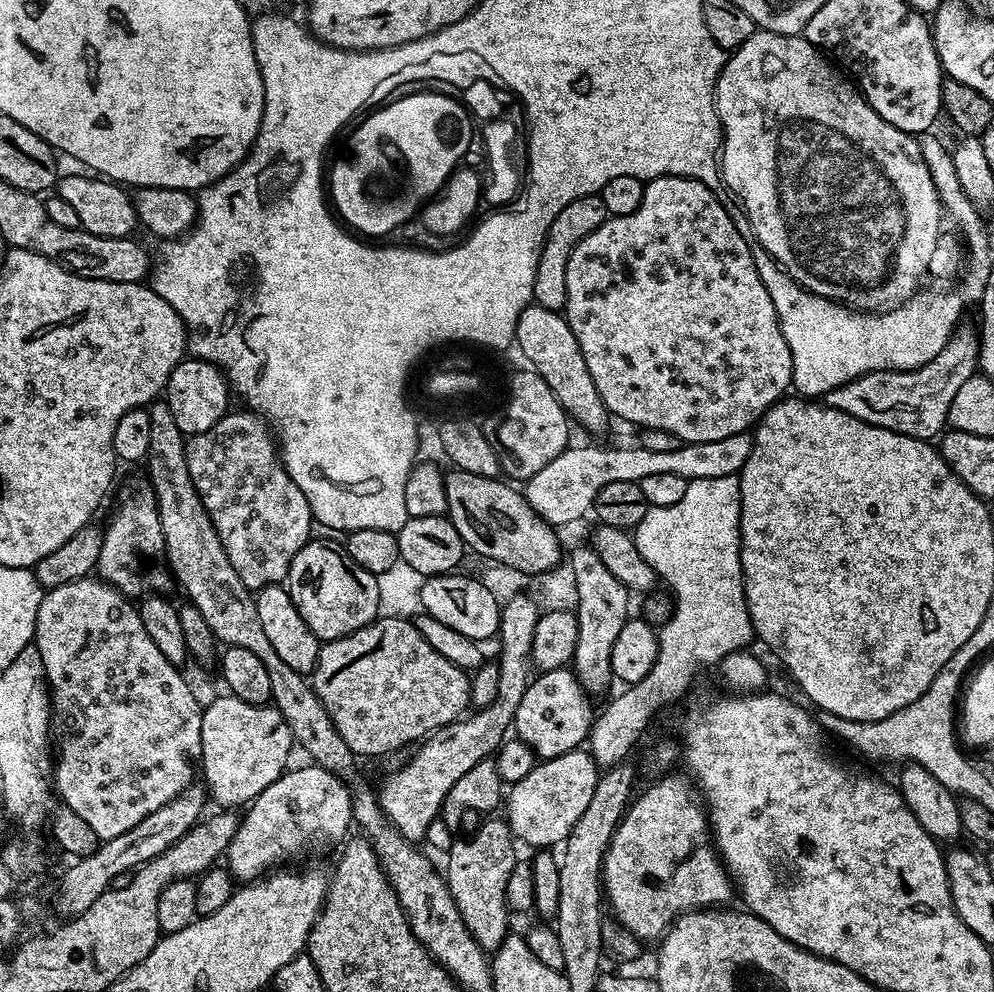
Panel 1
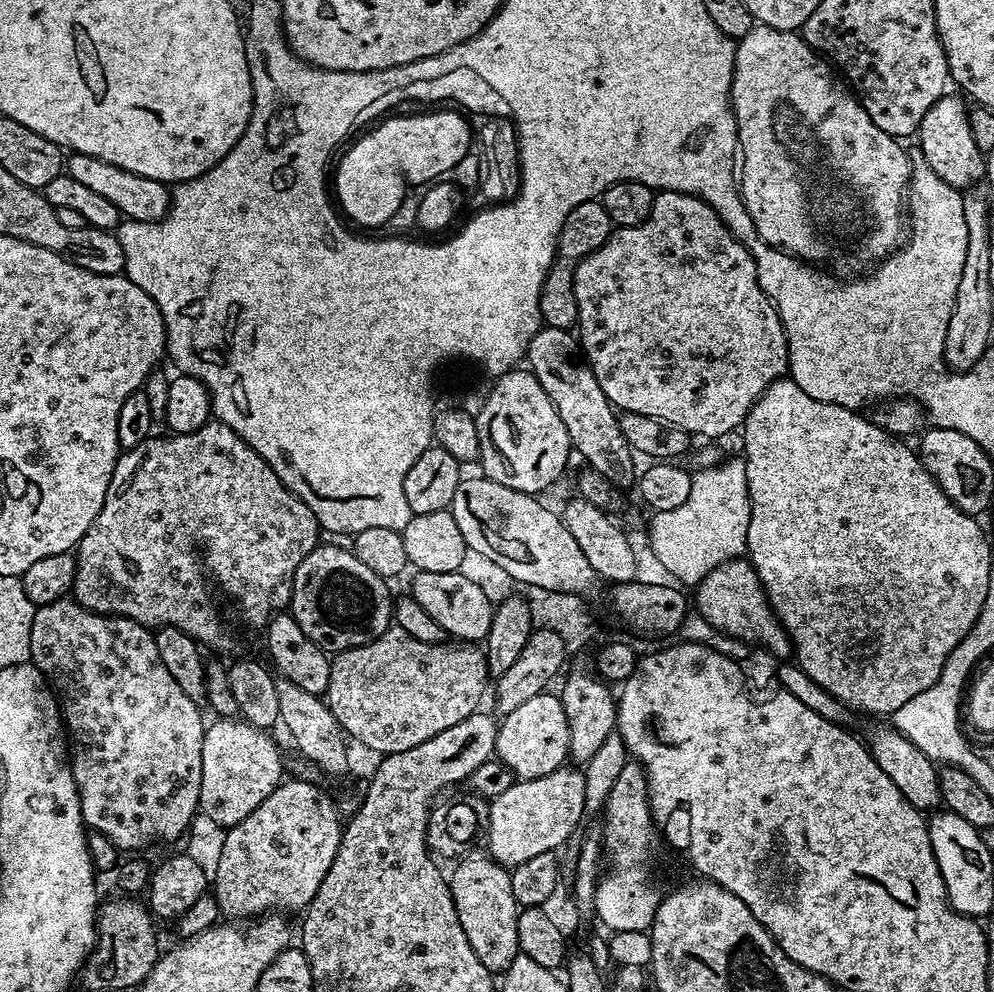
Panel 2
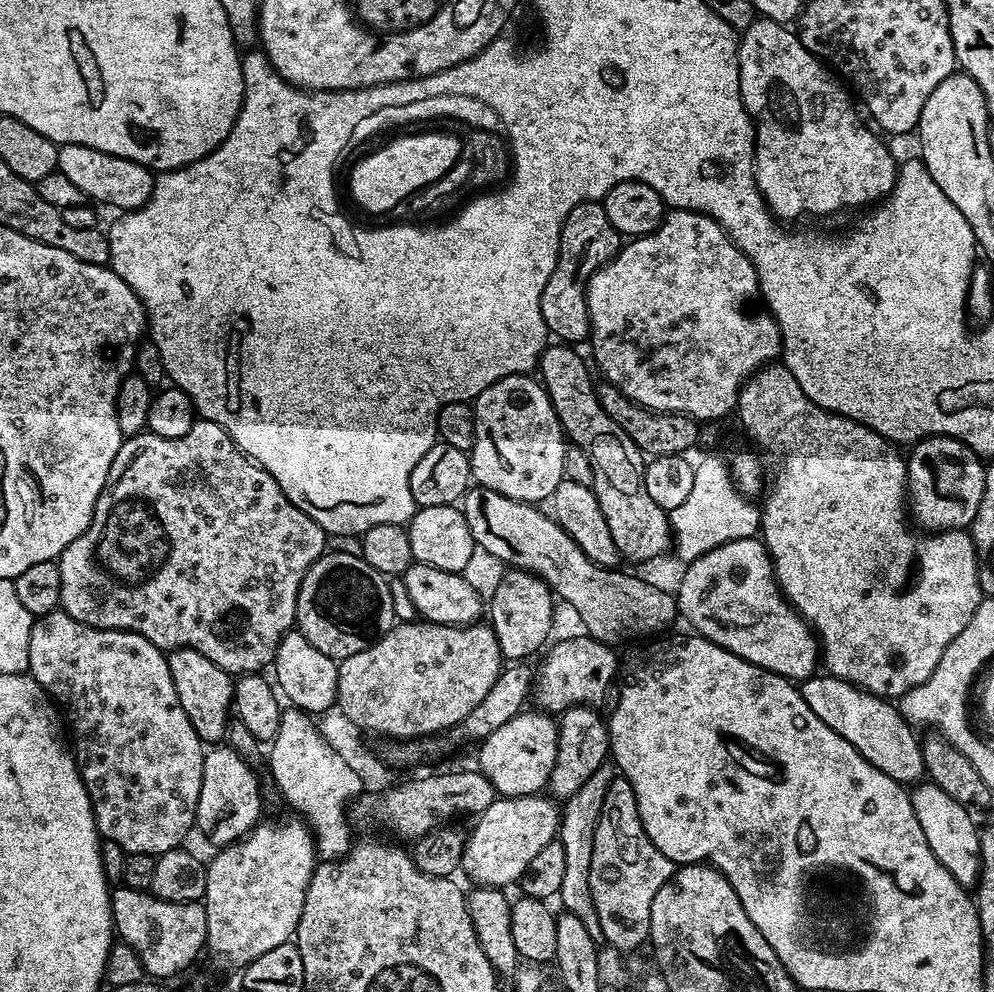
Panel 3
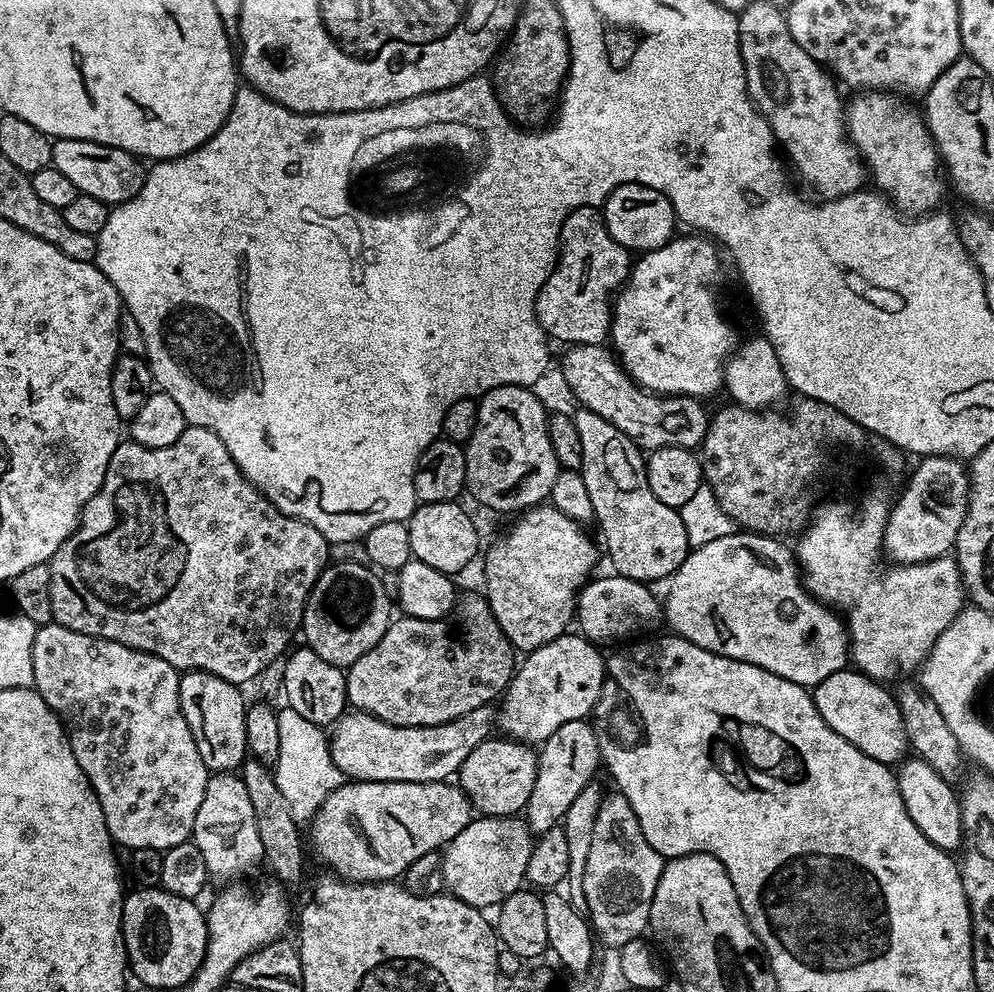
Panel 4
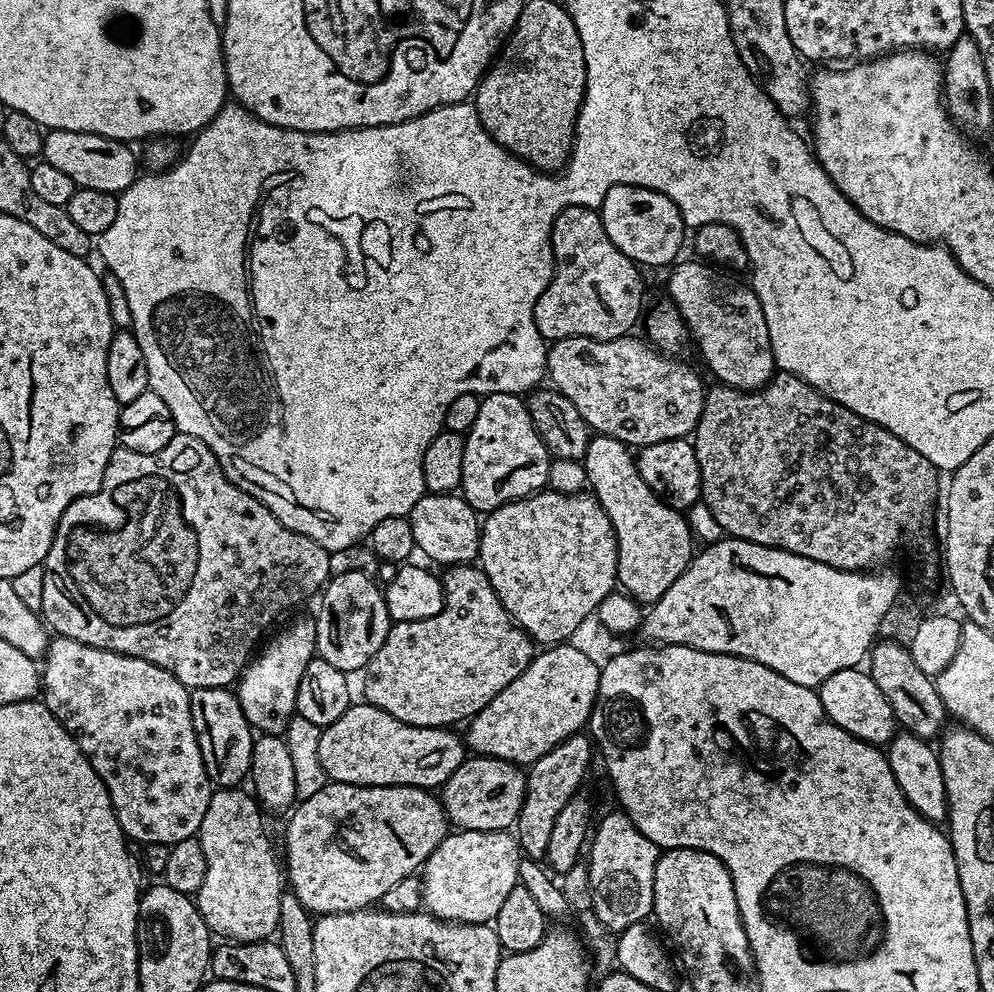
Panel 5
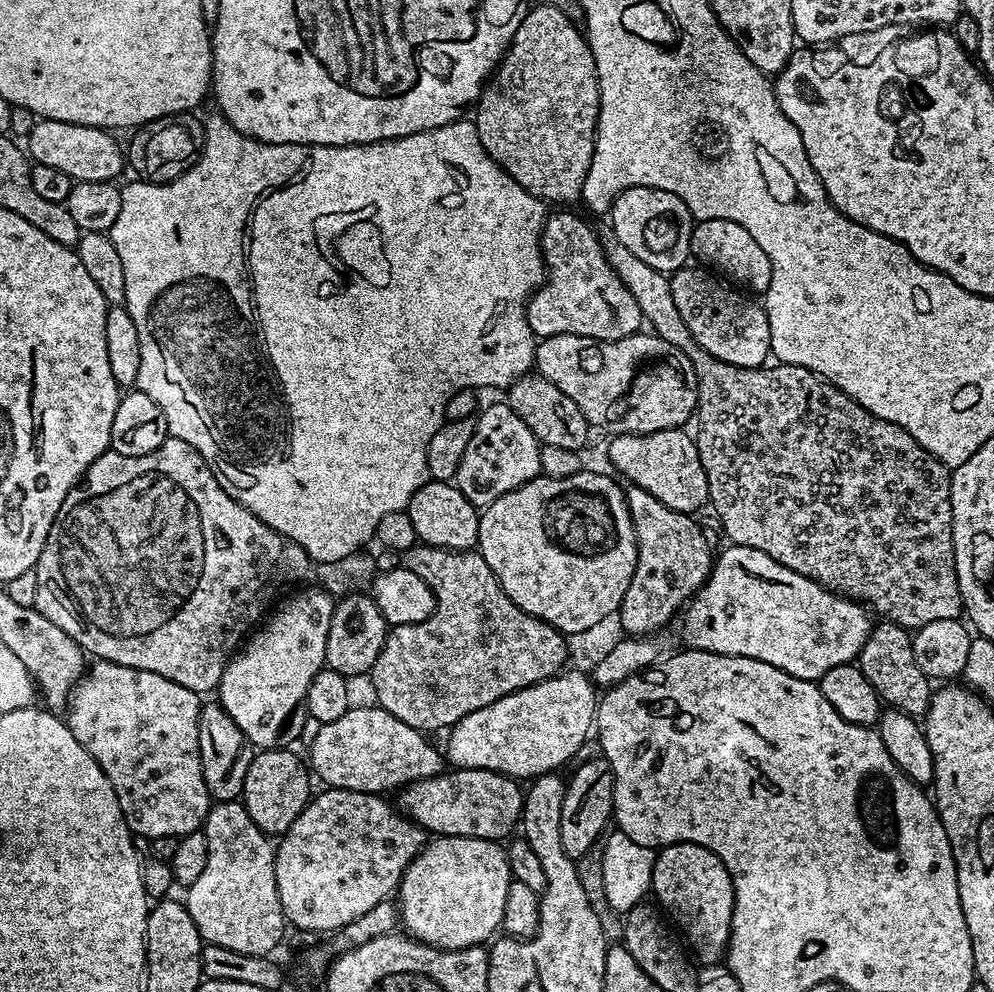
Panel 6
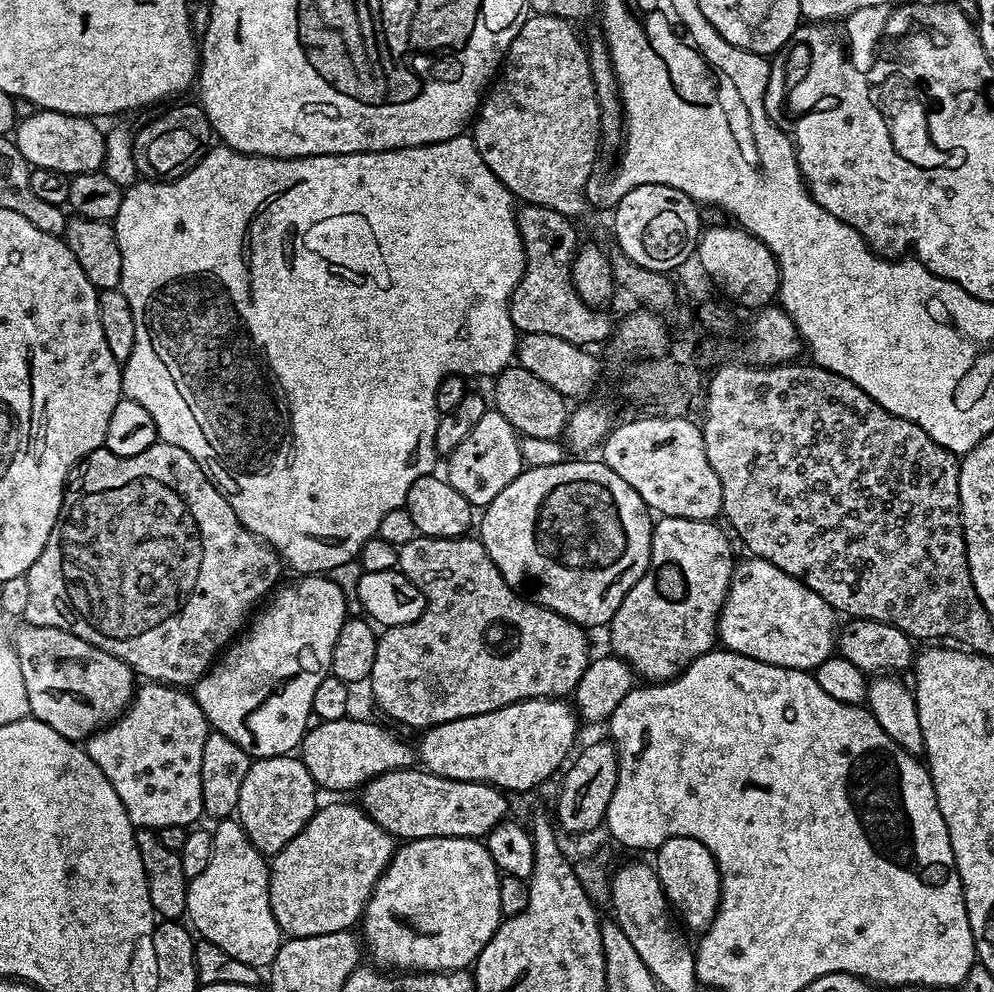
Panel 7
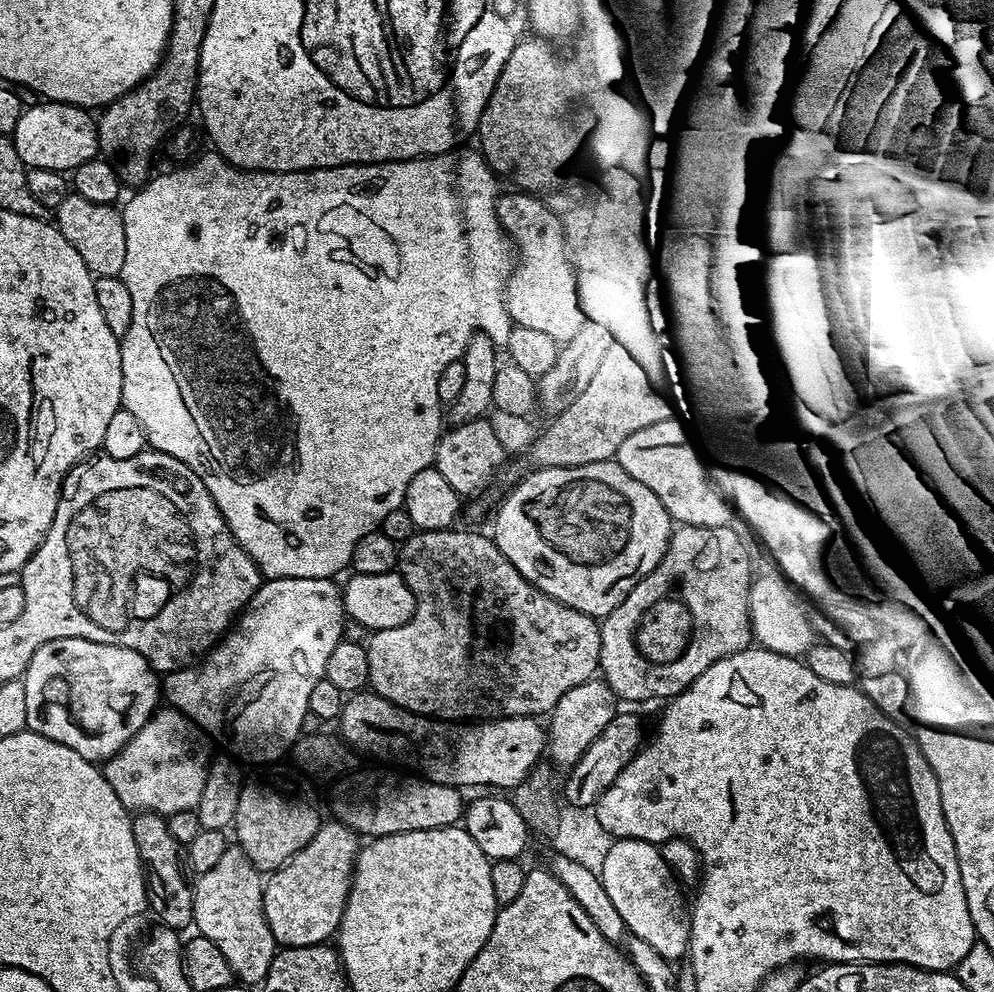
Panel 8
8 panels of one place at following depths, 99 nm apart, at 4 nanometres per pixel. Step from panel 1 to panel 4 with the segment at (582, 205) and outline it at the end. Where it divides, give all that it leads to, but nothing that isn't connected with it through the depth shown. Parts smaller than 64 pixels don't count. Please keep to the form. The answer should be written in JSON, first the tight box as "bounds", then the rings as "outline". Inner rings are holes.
{"bounds":[536,207,633,346],"outline":[[[599,207],[575,208],[566,218],[560,231],[560,254],[556,258],[556,268],[550,274],[550,278],[546,278],[536,299],[536,317],[544,327],[545,333],[553,341],[561,340],[564,346],[604,344],[612,330],[614,293],[624,287],[624,281],[628,279],[633,263],[629,249],[614,242],[604,221],[604,213]]]}

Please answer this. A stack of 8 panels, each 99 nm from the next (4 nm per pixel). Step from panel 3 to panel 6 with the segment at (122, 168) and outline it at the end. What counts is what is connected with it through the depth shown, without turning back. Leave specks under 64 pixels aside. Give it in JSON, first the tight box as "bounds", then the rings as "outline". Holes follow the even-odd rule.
{"bounds":[26,119,126,182],"outline":[[[37,119],[34,130],[26,138],[26,152],[35,163],[42,166],[55,166],[62,170],[74,182],[115,181],[116,175],[126,168],[126,152],[115,140],[111,131],[82,126],[74,122],[58,122],[57,120]]]}

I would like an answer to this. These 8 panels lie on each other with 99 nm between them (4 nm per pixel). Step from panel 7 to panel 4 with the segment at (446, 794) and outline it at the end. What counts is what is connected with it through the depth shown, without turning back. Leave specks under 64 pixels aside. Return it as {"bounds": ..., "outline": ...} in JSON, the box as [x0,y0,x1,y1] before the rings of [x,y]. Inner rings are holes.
{"bounds":[458,738,538,817],"outline":[[[507,738],[496,739],[483,740],[470,750],[470,758],[466,758],[460,767],[458,783],[480,816],[519,817],[528,805],[530,790],[534,790],[538,752],[531,744]]]}

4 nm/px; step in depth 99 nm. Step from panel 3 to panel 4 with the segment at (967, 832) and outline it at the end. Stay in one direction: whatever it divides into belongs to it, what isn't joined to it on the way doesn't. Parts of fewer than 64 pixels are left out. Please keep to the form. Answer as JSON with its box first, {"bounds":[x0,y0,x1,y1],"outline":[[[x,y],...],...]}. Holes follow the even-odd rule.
{"bounds":[896,758,964,853],"outline":[[[919,758],[905,759],[896,772],[896,781],[902,802],[906,802],[906,814],[914,818],[914,826],[918,826],[918,830],[922,830],[934,846],[946,853],[955,853],[955,848],[957,851],[964,842],[964,823],[957,789],[948,784],[946,778],[934,770],[934,766]]]}

